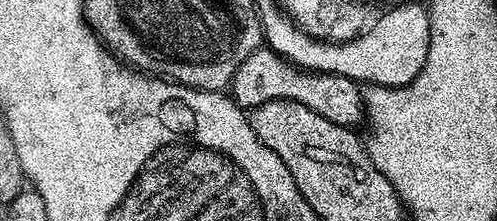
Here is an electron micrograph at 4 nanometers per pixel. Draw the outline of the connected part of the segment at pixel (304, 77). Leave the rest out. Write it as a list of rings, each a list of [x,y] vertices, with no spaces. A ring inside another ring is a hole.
[[[260,46],[237,66],[231,75],[229,95],[240,108],[250,110],[261,106],[270,100],[292,100],[301,102],[301,106],[309,106],[321,118],[329,118],[329,122],[337,122],[337,126],[349,129],[356,127],[355,123],[362,121],[365,116],[363,107],[363,92],[354,80],[341,74],[328,72],[307,72],[298,64],[291,63],[286,56],[278,56],[272,48]]]

